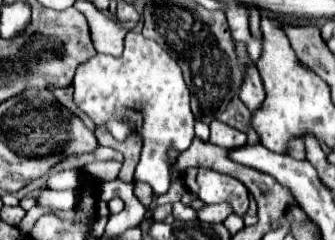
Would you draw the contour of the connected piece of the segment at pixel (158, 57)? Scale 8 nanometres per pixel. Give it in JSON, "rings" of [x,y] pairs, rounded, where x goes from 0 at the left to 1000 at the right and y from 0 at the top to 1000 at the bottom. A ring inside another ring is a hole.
{"rings":[[[382,133],[370,158],[364,233],[346,242],[322,225],[287,225],[281,242],[269,242],[257,267],[245,267],[227,292],[215,358],[221,358],[227,442],[245,467],[257,467],[287,525],[316,525],[316,542],[334,550],[334,567],[364,592],[388,567],[412,567],[424,583],[424,629],[400,717],[400,754],[442,758],[460,808],[490,808],[507,775],[501,625],[519,617],[531,633],[549,633],[579,575],[579,483],[567,458],[567,383],[525,250],[513,250],[501,217],[478,200],[460,167],[442,167],[412,133]]]}

